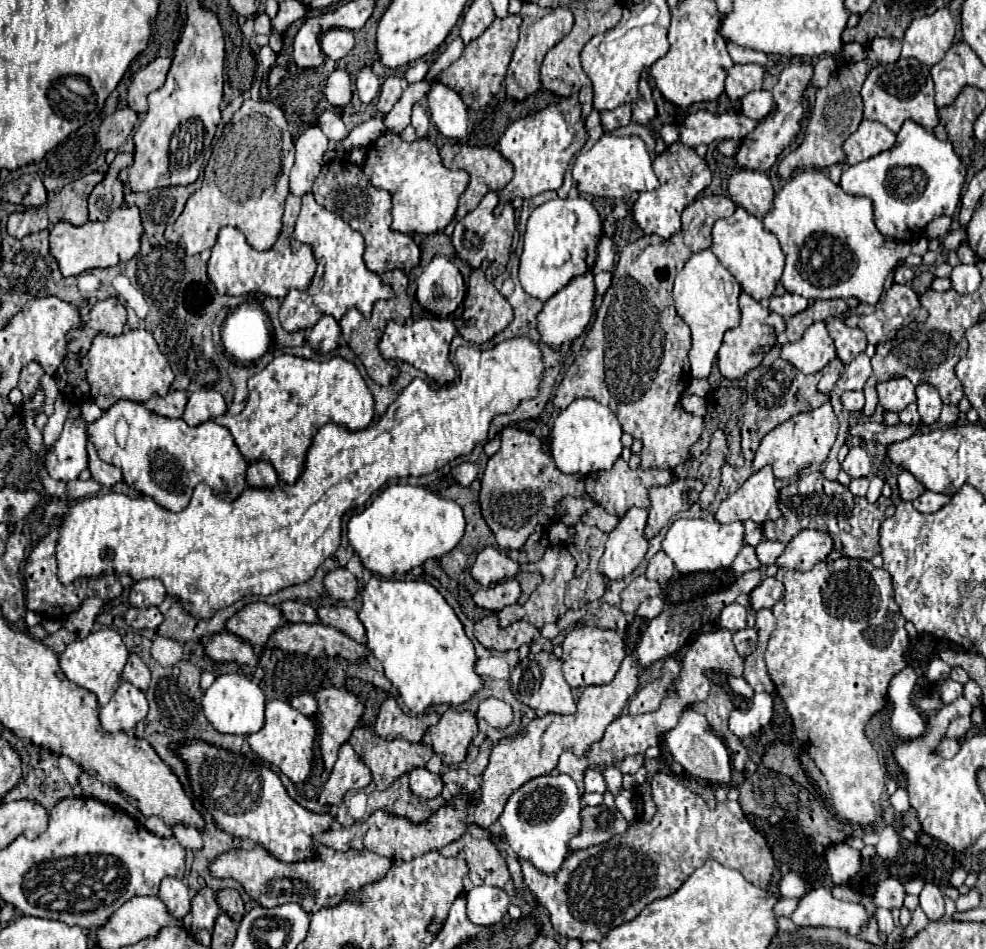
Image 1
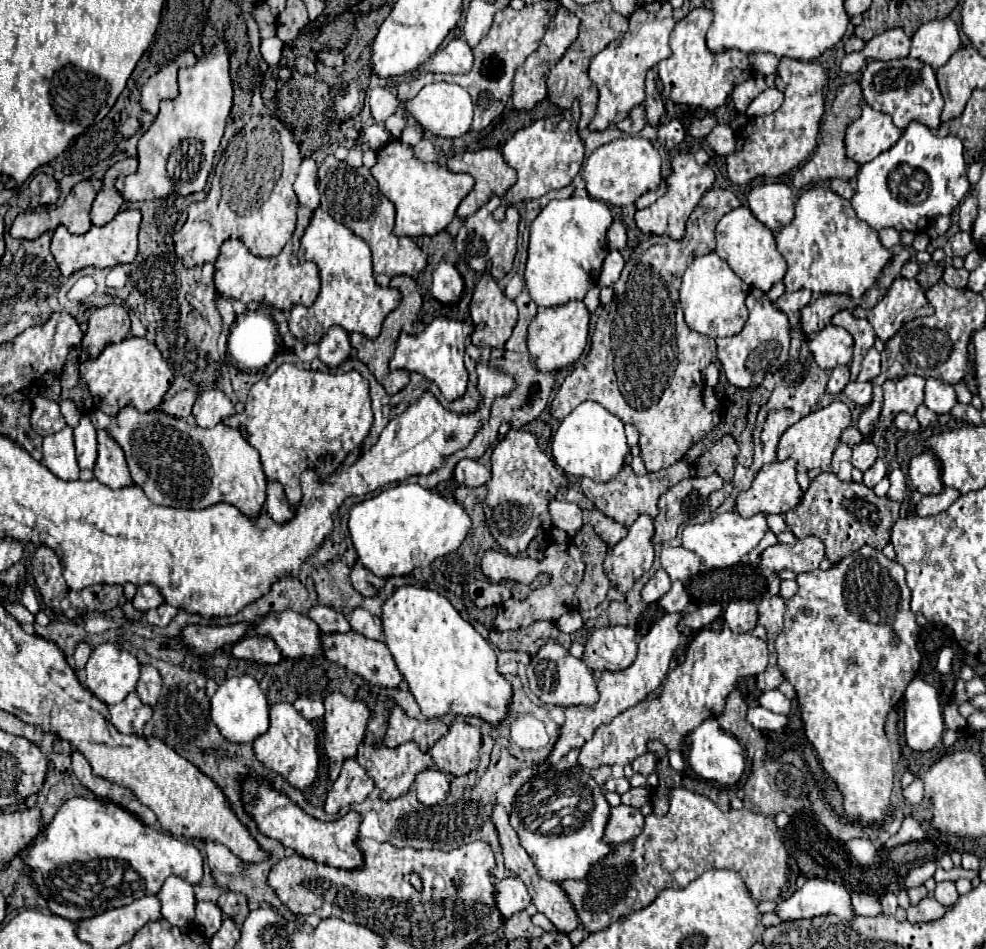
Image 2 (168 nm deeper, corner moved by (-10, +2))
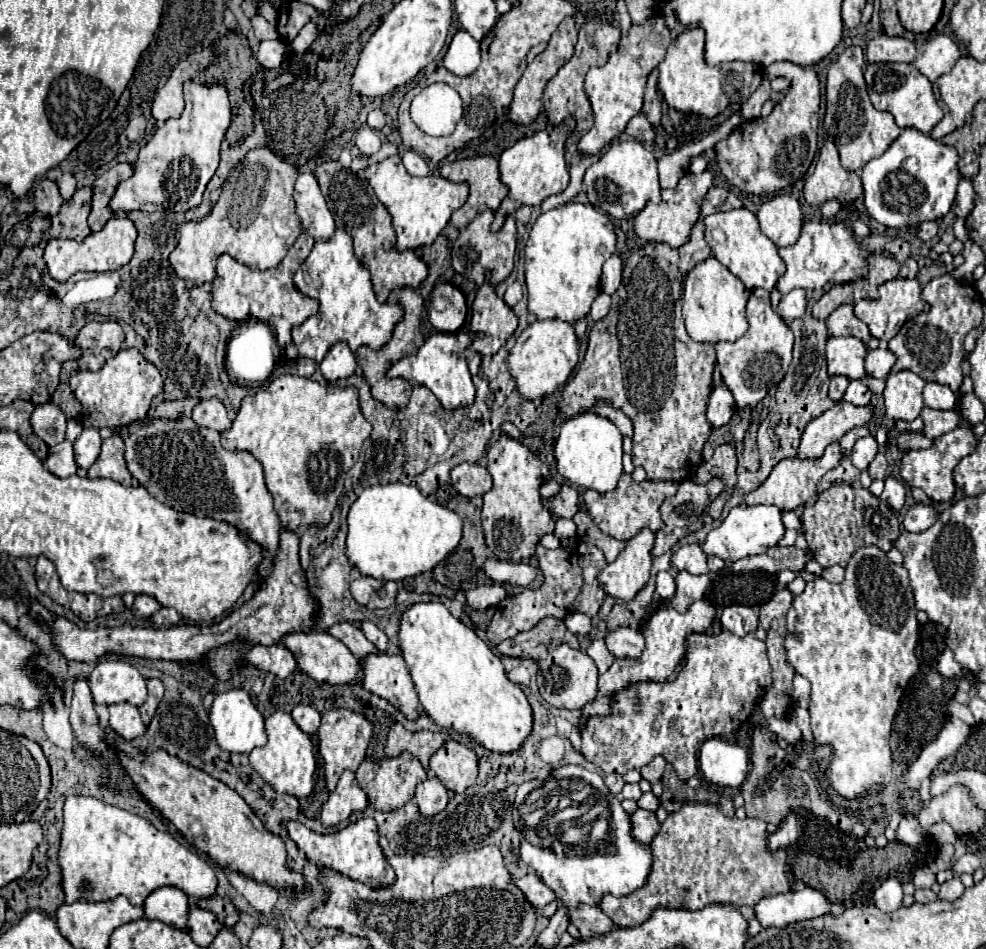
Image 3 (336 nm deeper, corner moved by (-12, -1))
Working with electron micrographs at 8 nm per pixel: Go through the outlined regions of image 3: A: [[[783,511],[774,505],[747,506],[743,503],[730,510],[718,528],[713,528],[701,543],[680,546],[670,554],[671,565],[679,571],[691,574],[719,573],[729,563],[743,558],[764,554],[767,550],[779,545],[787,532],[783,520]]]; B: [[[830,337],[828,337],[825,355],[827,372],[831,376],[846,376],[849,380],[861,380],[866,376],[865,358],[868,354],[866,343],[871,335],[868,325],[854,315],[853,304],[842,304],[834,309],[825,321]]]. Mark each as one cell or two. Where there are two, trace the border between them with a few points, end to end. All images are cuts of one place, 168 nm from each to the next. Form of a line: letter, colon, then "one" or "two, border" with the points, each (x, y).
A: two, border (701, 543), (700, 546), (708, 554), (717, 555), (728, 563)
B: two, border (830, 336), (833, 333), (838, 336), (851, 335), (858, 337), (865, 343)

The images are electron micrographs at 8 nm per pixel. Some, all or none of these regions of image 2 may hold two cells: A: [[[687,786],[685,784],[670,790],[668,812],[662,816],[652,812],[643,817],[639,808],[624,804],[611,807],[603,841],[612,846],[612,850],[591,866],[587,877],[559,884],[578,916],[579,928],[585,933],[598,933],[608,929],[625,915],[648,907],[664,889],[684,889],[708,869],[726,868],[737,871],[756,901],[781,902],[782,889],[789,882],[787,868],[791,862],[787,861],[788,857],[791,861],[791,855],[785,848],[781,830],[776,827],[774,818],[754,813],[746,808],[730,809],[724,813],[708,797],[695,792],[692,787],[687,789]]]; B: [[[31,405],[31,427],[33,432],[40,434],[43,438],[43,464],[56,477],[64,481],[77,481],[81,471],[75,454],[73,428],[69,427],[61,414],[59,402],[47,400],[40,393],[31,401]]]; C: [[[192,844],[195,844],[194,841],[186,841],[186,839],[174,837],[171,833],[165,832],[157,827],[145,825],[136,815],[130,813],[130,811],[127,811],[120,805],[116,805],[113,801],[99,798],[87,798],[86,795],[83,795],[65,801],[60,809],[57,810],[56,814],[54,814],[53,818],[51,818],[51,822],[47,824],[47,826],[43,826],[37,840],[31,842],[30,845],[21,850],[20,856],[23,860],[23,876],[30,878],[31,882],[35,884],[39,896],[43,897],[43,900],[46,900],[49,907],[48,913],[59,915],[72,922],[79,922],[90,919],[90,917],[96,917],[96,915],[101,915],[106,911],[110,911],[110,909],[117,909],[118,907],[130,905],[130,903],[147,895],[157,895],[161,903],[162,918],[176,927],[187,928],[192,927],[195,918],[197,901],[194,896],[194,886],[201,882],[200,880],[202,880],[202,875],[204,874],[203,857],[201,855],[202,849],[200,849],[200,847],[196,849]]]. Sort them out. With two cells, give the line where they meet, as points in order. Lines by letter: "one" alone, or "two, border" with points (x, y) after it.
A: two, border (645, 817), (641, 831), (636, 836), (612, 846)
B: two, border (66, 423), (59, 430), (42, 437)
C: two, border (194, 885), (181, 876), (172, 874), (161, 885), (157, 895)

